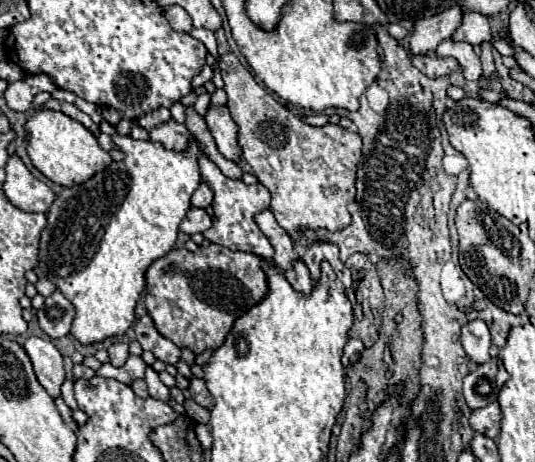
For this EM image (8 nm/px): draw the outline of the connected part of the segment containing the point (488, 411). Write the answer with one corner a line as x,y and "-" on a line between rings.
491,402
489,406
485,406
481,410
473,410
469,416
469,424
473,430
495,440
499,436
499,430
501,430
501,408
499,408
499,404

